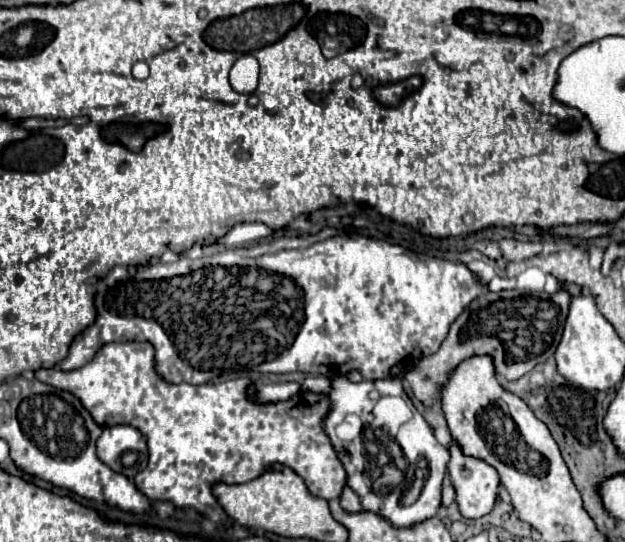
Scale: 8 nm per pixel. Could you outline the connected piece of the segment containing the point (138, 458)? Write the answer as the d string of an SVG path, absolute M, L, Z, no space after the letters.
M129 425L105 427L97 439L97 455L115 473L133 479L147 465L147 441Z

